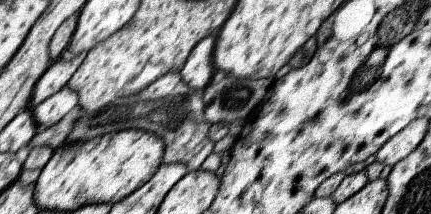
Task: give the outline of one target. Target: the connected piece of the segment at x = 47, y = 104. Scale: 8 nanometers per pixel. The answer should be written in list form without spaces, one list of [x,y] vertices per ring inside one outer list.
[[[65,86],[39,105],[32,107],[31,112],[37,125],[45,125],[48,128],[61,121],[78,103],[78,95],[69,86]]]

